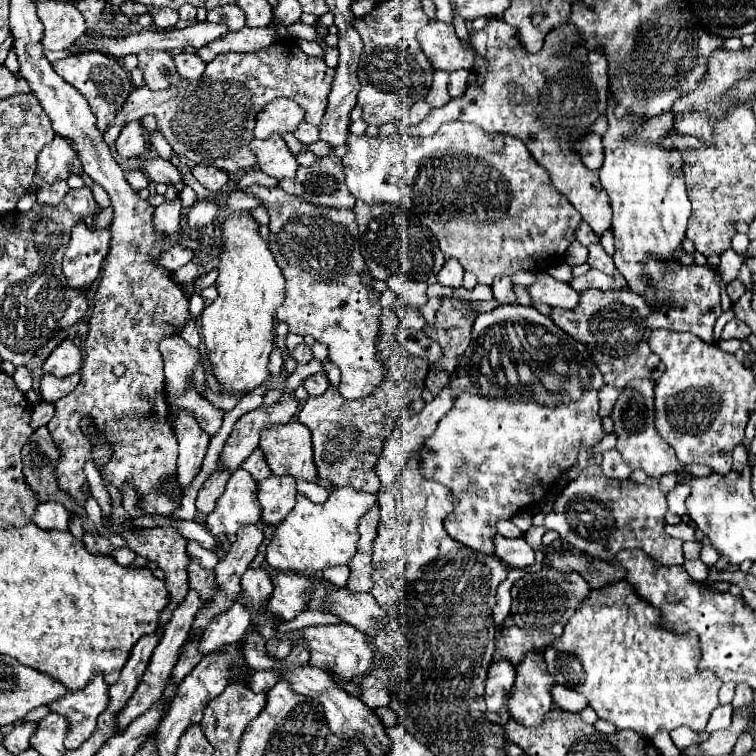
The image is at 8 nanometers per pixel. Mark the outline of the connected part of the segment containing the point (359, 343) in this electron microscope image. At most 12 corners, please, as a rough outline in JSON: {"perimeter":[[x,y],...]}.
{"perimeter":[[253,184],[285,276],[275,310],[327,344],[339,392],[381,384],[353,210]]}

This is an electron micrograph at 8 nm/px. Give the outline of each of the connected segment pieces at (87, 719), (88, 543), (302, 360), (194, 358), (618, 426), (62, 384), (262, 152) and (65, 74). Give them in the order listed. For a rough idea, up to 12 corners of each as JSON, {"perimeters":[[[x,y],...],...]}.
{"perimeters":[[[105,680],[49,702],[67,718],[65,748],[81,746],[109,704]],[[83,534],[85,548],[93,554],[111,554],[125,540]],[[303,342],[291,356],[299,364],[307,364],[313,354],[311,348]],[[175,334],[159,342],[167,396],[183,394],[199,350]],[[653,380],[627,384],[611,418],[617,452],[633,470],[675,472],[657,434]],[[77,372],[67,378],[45,374],[39,390],[47,402],[73,392],[81,376]],[[279,134],[253,138],[259,168],[277,180],[293,178],[295,156]],[[85,52],[53,70],[89,102],[105,132],[131,92],[111,56]]]}

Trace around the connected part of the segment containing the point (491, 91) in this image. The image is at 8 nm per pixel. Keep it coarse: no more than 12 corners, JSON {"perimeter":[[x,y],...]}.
{"perimeter":[[503,20],[469,32],[467,92],[409,134],[461,120],[519,138],[593,232],[611,228],[598,170],[573,144],[605,110],[563,64]]}

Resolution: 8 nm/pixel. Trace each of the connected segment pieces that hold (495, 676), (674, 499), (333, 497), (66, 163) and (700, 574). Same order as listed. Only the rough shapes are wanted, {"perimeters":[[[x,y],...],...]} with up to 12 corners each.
{"perimeters":[[[493,662],[485,680],[485,718],[509,720],[507,700],[515,682],[515,666]],[[677,483],[667,495],[668,510],[687,513],[689,486]],[[335,486],[297,494],[265,562],[283,572],[349,564],[357,522],[377,500]],[[55,136],[37,156],[37,170],[25,192],[83,174],[69,140]],[[685,560],[683,568],[703,582],[709,570],[701,560]]]}

